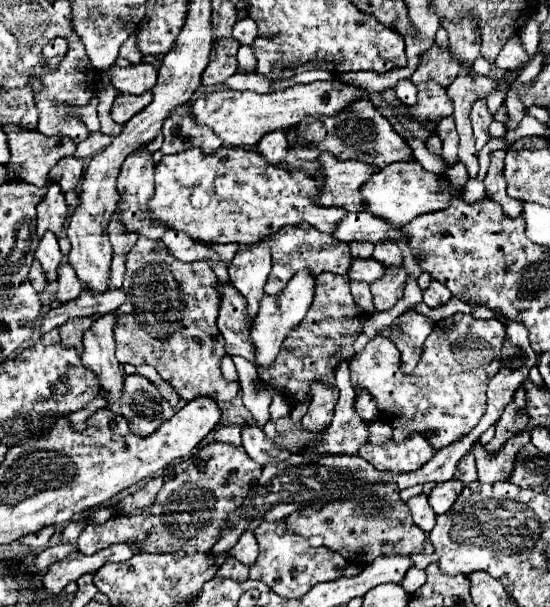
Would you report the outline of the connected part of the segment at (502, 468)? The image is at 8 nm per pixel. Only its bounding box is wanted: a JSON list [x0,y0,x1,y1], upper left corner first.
[476,432,530,482]

